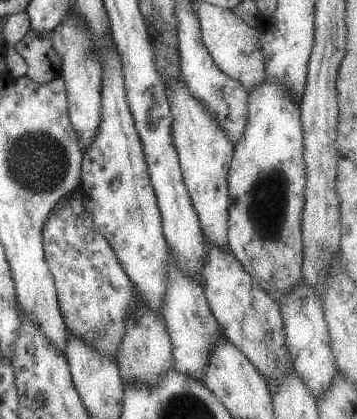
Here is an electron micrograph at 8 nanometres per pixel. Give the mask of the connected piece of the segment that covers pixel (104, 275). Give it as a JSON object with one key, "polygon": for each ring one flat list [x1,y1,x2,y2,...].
{"polygon":[[73,190,70,197,60,207,56,207,52,213,49,213,41,236,43,237,44,261,54,280,56,299,66,330,74,332,100,354,115,357,123,335,124,321,136,309,137,304,134,301,130,280,122,271,114,250,110,249,106,237,94,227,92,217,84,209,81,191]]}

